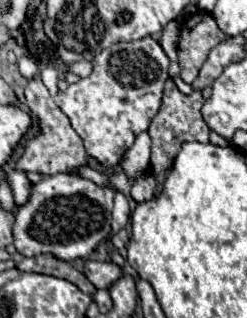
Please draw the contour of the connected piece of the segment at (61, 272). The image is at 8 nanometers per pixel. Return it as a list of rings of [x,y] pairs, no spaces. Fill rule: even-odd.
[[[41,255],[41,257],[23,258],[20,262],[20,271],[29,271],[35,273],[45,273],[45,275],[53,275],[53,277],[61,277],[71,281],[73,285],[77,285],[83,293],[93,295],[95,287],[91,285],[91,281],[79,273],[71,263],[65,263],[61,259],[49,257],[49,255]]]

